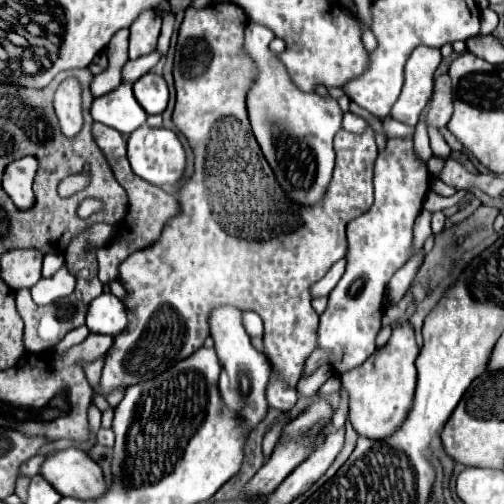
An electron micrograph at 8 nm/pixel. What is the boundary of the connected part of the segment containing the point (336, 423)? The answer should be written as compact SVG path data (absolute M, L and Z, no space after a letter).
M342 385L340 387L339 392L341 394L341 401L340 401L338 408L335 410L335 413L332 418L332 424L336 429L339 429L345 425L347 418L348 418L348 409L349 409L348 394Z

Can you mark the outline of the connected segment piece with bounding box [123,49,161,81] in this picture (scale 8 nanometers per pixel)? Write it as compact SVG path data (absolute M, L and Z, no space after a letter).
M155 49L145 57L139 57L137 61L127 61L127 65L123 67L123 79L127 81L137 81L141 75L145 75L151 67L157 65L157 61L161 59L161 53Z

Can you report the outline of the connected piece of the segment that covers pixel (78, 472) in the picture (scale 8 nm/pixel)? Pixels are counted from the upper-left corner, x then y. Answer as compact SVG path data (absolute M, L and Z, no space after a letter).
M63 449L53 457L47 457L41 475L63 497L75 499L99 499L107 491L101 467L79 449Z

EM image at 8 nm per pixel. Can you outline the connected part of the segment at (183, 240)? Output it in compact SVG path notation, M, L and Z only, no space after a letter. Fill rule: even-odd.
M213 3L205 9L193 9L189 7L185 11L185 19L181 23L181 29L179 29L179 41L177 41L177 51L175 51L175 69L173 69L173 75L175 75L175 89L177 89L177 103L175 103L175 111L173 111L173 123L175 127L185 135L185 139L189 141L189 147L193 149L193 155L195 155L195 173L193 177L179 189L179 215L169 219L163 227L163 233L161 237L151 245L151 247L145 247L141 251L135 251L133 255L129 255L121 265L119 265L119 281L121 285L125 287L127 291L127 297L123 301L125 305L125 311L127 311L127 327L123 333L119 333L115 339L113 339L113 347L107 351L107 357L105 357L105 365L103 365L103 371L101 371L101 379L99 379L99 389L95 391L95 395L103 395L107 397L111 391L115 389L127 389L135 383L143 383L143 381L149 381L157 375L161 375L163 371L167 371L171 365L179 363L181 359L187 359L191 353L195 353L205 337L209 335L209 323L207 323L207 317L209 317L209 311L213 311L215 305L233 305L241 311L255 311L263 323L265 323L265 335L263 335L263 341L265 341L265 355L271 363L271 367L275 367L281 377L291 385L295 387L301 373L303 373L303 365L307 361L307 357L317 349L317 325L319 325L319 315L313 311L311 307L311 295L309 295L309 287L313 283L317 283L321 277L325 277L325 273L331 269L333 263L337 263L339 259L345 257L345 251L347 251L347 239L345 239L345 227L351 219L359 217L361 213L365 213L371 203L373 203L373 163L377 159L377 151L375 151L375 137L373 137L373 129L369 127L363 135L353 135L353 133L347 133L345 129L341 129L337 133L337 137L334 137L334 150L336 153L335 167L333 170L333 179L331 179L331 185L325 193L325 199L317 205L317 207L297 207L293 205L293 201L289 201L285 197L285 193L281 191L281 187L277 187L277 181L275 181L275 175L269 167L269 163L265 161L265 157L261 155L261 149L259 145L255 143L255 135L251 131L251 125L249 125L249 119L247 119L247 105L245 105L245 99L247 99L247 93L253 85L253 79L257 75L257 69L255 69L255 63L253 59L245 53L243 49L243 29L247 25L247 15L243 13L243 9L235 3ZM211 141L211 163L207 163L207 155L209 155L209 145Z

